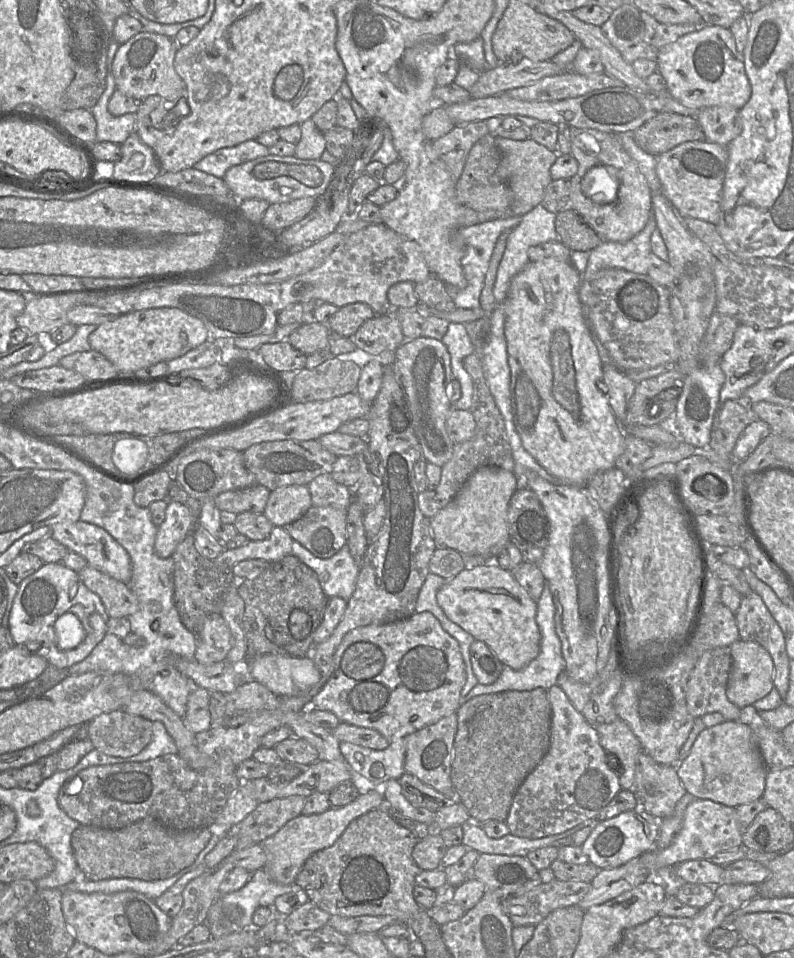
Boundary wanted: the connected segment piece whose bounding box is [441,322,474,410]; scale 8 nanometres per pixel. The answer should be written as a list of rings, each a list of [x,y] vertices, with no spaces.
[[[451,322],[447,332],[441,339],[451,357],[453,377],[460,383],[461,397],[452,404],[452,410],[470,410],[472,405],[473,384],[470,375],[465,370],[464,359],[474,352],[474,345],[467,334],[465,325]]]

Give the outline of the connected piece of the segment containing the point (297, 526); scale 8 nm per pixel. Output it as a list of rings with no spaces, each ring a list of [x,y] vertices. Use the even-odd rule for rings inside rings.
[[[311,506],[301,518],[284,526],[284,529],[294,541],[300,543],[314,556],[328,559],[347,543],[346,513],[347,510],[330,506]]]

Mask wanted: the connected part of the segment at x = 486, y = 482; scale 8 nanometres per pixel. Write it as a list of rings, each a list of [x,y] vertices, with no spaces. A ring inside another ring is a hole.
[[[497,466],[479,467],[454,499],[430,520],[430,531],[438,547],[494,560],[511,541],[507,512],[517,489],[513,472]]]

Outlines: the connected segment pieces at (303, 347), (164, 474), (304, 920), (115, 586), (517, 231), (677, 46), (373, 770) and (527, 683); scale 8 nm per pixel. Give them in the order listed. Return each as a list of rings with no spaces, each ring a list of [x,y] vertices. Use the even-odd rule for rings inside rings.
[[[306,319],[286,340],[295,349],[310,355],[328,349],[329,328],[313,319]]]
[[[172,468],[144,478],[134,485],[135,504],[139,507],[147,508],[155,501],[167,500],[168,491],[172,483]]]
[[[308,901],[291,914],[282,917],[282,922],[290,932],[310,934],[325,926],[330,918],[329,913],[321,910],[313,902]]]
[[[86,566],[77,572],[84,585],[97,594],[110,618],[126,619],[139,609],[139,601],[128,584]]]
[[[540,204],[523,215],[519,224],[511,230],[493,289],[497,305],[506,298],[512,279],[530,262],[528,249],[546,242],[559,241],[555,219],[556,214]]]
[[[704,25],[700,30],[659,49],[656,62],[657,71],[663,76],[669,94],[688,108],[701,110],[711,106],[726,106],[741,110],[751,97],[743,54],[737,51],[728,28]]]
[[[406,739],[392,741],[384,750],[374,750],[350,742],[340,742],[344,759],[353,771],[371,780],[377,787],[405,773]]]
[[[546,584],[541,597],[537,602],[536,622],[541,634],[540,651],[538,656],[521,670],[514,670],[509,666],[504,666],[499,678],[490,685],[478,683],[465,698],[465,701],[475,696],[483,694],[498,693],[504,691],[529,691],[535,688],[548,690],[555,684],[559,675],[565,670],[565,660],[562,655],[561,642],[555,631],[555,605],[552,593]]]

